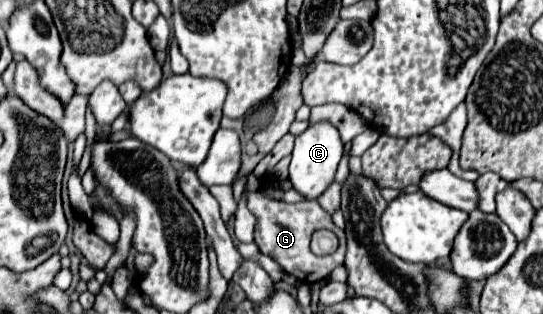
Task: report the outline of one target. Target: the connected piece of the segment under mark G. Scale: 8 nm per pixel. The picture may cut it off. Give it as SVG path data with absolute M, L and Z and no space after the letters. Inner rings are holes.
M263 189L245 191L245 197L247 197L247 209L257 217L255 245L259 247L261 253L273 257L283 267L285 273L293 275L301 283L317 283L317 281L327 279L335 267L343 265L345 251L347 251L345 233L337 225L333 225L331 215L317 201L285 203L279 199L269 199ZM315 229L331 229L339 237L339 249L325 257L313 255L309 249L309 241L311 241L311 233Z

